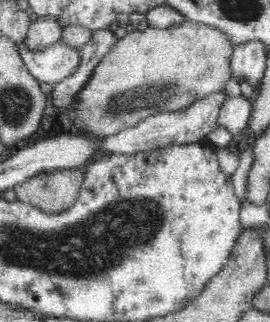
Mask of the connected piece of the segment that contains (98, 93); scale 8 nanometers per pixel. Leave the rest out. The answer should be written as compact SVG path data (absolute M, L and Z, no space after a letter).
M184 18L184 21L180 21L178 25L168 27L168 29L151 29L147 28L145 31L134 31L134 33L126 33L125 37L118 40L114 45L110 54L96 67L94 71L94 78L91 83L86 87L85 91L81 94L82 103L78 105L78 115L72 117L73 119L80 118L84 123L84 133L91 133L92 135L99 135L106 137L120 130L134 127L139 121L145 120L147 117L159 114L173 112L174 110L180 110L181 108L187 108L195 101L202 100L204 97L211 95L212 93L223 89L228 85L228 81L234 78L235 71L232 70L232 62L234 62L234 49L235 42L231 39L231 35L225 33L214 25L208 23L202 23L200 21L192 21Z

